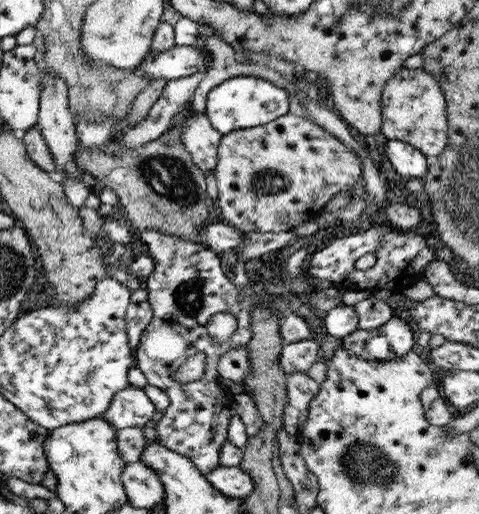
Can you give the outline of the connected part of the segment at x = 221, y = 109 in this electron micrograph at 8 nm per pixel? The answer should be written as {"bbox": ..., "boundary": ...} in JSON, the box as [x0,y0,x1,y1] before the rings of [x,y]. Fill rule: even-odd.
{"bbox":[205,76,290,134],"boundary":[[[239,76],[223,80],[223,83],[208,93],[205,106],[205,114],[219,134],[262,126],[290,113],[287,91],[255,76]]]}

